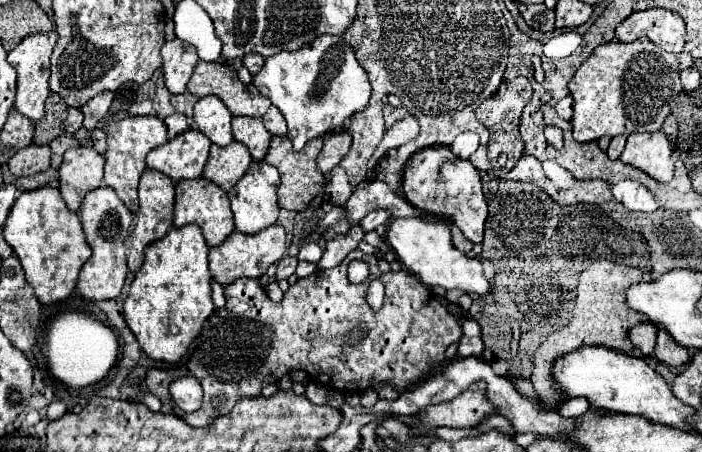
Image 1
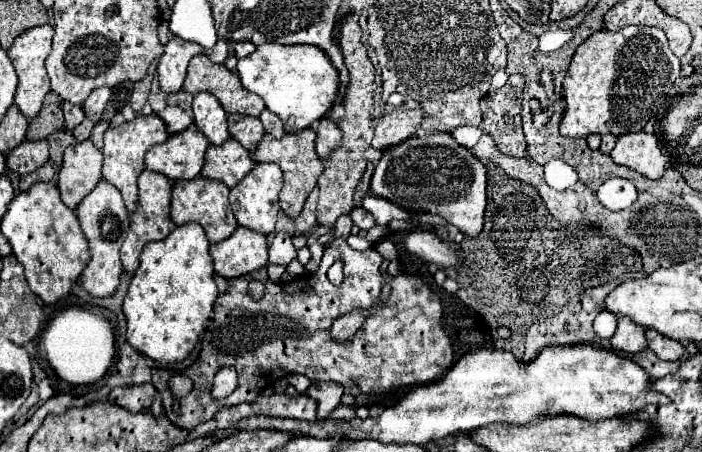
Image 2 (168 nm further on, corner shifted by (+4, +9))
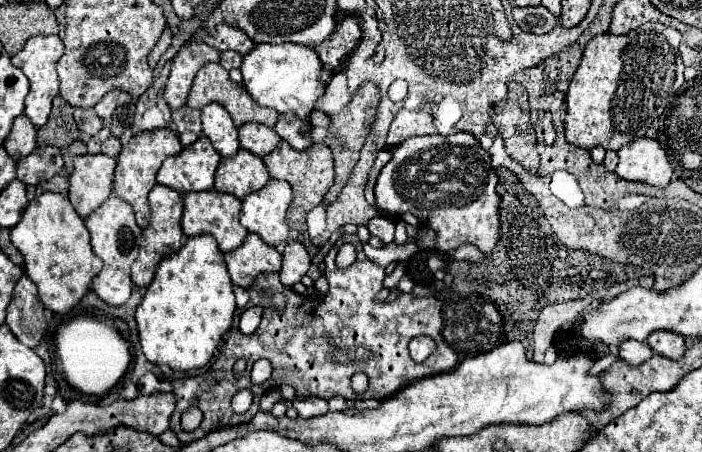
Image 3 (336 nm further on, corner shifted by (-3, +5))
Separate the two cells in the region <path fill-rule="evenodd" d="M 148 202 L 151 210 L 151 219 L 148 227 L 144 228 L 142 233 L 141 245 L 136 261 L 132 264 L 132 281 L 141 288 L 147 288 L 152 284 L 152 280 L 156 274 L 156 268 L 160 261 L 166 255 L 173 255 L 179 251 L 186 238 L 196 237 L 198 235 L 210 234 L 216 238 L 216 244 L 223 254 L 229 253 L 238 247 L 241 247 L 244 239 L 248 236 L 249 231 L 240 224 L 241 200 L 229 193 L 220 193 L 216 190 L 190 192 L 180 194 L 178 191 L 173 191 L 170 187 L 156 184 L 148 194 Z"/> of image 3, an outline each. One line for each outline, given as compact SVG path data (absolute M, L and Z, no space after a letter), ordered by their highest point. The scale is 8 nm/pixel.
M156 184L148 194L148 202L151 210L150 224L144 228L139 254L132 264L132 281L141 288L147 288L152 284L160 261L166 255L173 255L174 252L179 251L186 239L181 227L183 194L173 191L170 187Z
M216 190L190 192L183 194L183 214L181 227L186 238L210 234L216 238L216 244L223 254L241 247L249 231L240 224L241 200L229 193Z

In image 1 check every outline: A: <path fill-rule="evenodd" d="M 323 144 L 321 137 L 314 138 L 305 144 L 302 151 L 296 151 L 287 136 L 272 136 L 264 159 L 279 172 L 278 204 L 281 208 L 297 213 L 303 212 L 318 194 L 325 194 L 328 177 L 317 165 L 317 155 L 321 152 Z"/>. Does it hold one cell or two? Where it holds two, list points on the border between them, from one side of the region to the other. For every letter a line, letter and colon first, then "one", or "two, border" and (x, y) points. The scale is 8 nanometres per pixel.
A: one

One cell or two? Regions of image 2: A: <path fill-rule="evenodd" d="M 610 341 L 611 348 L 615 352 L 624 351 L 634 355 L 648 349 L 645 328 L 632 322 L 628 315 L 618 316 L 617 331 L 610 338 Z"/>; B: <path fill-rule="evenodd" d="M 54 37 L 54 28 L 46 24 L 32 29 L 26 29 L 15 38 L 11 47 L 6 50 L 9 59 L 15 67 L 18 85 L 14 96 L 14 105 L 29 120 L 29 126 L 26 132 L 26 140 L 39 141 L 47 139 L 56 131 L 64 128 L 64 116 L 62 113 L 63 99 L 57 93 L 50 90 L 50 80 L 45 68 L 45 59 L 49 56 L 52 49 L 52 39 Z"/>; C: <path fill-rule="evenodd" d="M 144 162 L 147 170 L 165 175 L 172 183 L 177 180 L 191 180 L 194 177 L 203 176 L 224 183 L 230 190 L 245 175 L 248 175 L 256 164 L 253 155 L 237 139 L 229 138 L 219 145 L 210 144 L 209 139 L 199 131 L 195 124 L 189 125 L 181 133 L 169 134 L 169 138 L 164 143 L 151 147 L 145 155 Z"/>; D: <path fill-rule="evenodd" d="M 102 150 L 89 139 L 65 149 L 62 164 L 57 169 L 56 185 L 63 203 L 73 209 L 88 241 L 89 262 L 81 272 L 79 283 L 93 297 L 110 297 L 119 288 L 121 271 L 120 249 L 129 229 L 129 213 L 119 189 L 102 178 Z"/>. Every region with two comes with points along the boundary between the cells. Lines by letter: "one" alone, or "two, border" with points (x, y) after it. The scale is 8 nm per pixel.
A: one
B: two, border (49, 89), (42, 100), (38, 113), (29, 120)
C: two, border (209, 143), (204, 153), (203, 164), (199, 172), (200, 175)
D: two, border (101, 177), (87, 194), (74, 210)

